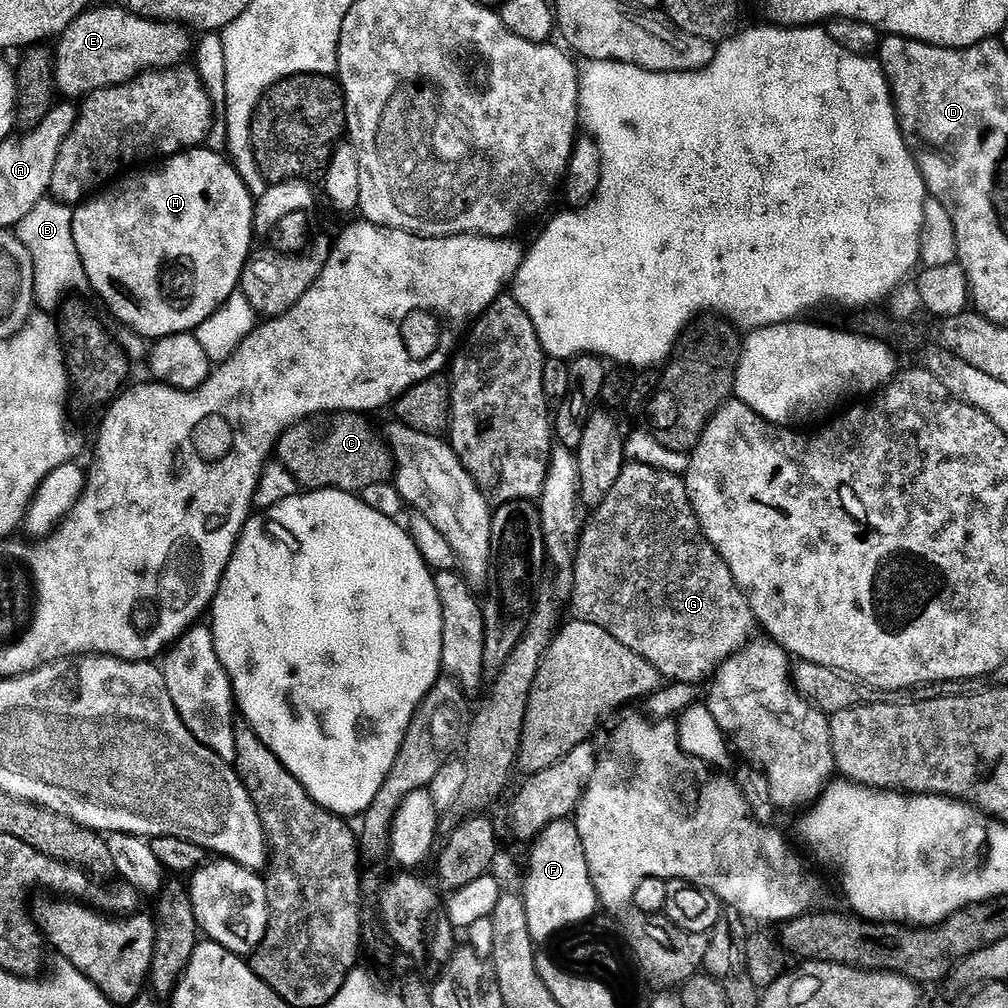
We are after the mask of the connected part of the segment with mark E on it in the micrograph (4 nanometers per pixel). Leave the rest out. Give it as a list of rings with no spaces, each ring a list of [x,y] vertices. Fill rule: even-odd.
[[[123,6],[117,8],[89,7],[81,14],[65,32],[60,33],[54,47],[54,75],[56,77],[55,91],[64,98],[83,98],[91,92],[109,88],[115,84],[124,84],[127,80],[153,68],[170,68],[181,65],[189,59],[194,48],[193,37],[189,29],[179,24],[165,24],[163,20],[147,20],[136,16]]]

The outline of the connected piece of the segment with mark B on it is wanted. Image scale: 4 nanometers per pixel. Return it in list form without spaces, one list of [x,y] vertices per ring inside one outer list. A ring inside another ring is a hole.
[[[51,198],[40,200],[34,210],[15,226],[14,231],[19,236],[22,246],[26,248],[32,259],[32,269],[36,279],[36,304],[52,312],[61,303],[60,294],[67,290],[70,284],[85,283],[82,258],[78,258],[78,246],[74,246],[74,230],[72,229],[73,209]]]

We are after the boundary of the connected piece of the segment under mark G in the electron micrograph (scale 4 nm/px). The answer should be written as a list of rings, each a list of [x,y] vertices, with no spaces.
[[[625,463],[622,474],[618,474],[618,482],[614,482],[614,486],[610,486],[610,494],[606,494],[606,498],[602,498],[602,502],[595,505],[591,512],[592,517],[589,520],[587,517],[580,539],[574,548],[576,564],[571,565],[574,574],[574,586],[570,601],[571,615],[582,622],[594,622],[594,626],[602,626],[602,630],[614,634],[614,638],[618,638],[618,642],[622,642],[622,646],[627,646],[630,650],[634,650],[634,654],[646,658],[646,662],[650,662],[654,666],[654,670],[658,670],[665,681],[693,686],[699,685],[699,680],[707,681],[720,664],[728,660],[737,649],[743,648],[748,642],[753,635],[754,617],[752,607],[748,605],[748,599],[744,597],[744,591],[736,587],[734,574],[730,574],[730,566],[726,566],[724,559],[716,553],[714,546],[705,538],[704,532],[700,528],[700,523],[688,497],[688,488],[684,485],[684,476],[674,472],[659,472],[658,469],[645,464]]]

